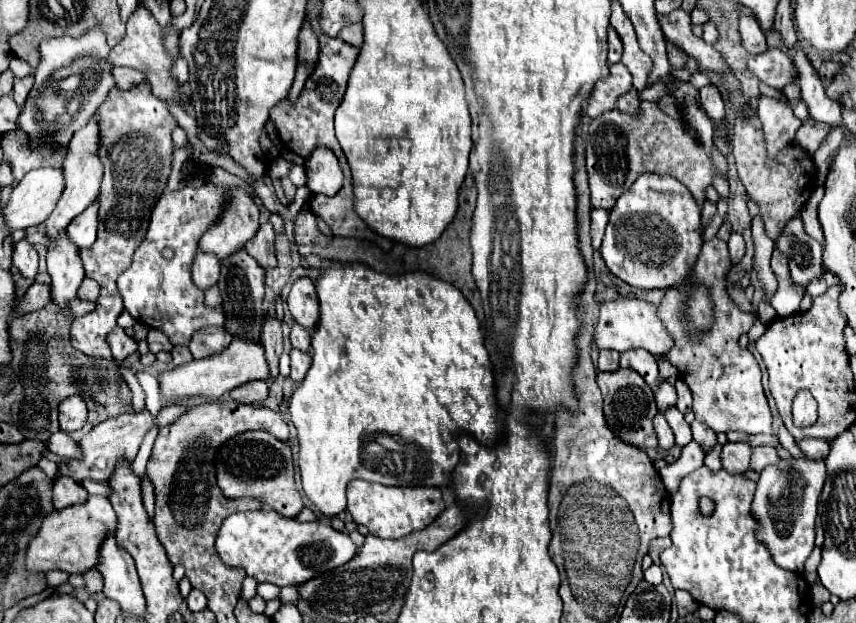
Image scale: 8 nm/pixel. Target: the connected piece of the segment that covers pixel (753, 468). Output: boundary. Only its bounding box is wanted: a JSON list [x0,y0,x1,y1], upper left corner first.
[745,446,779,480]

